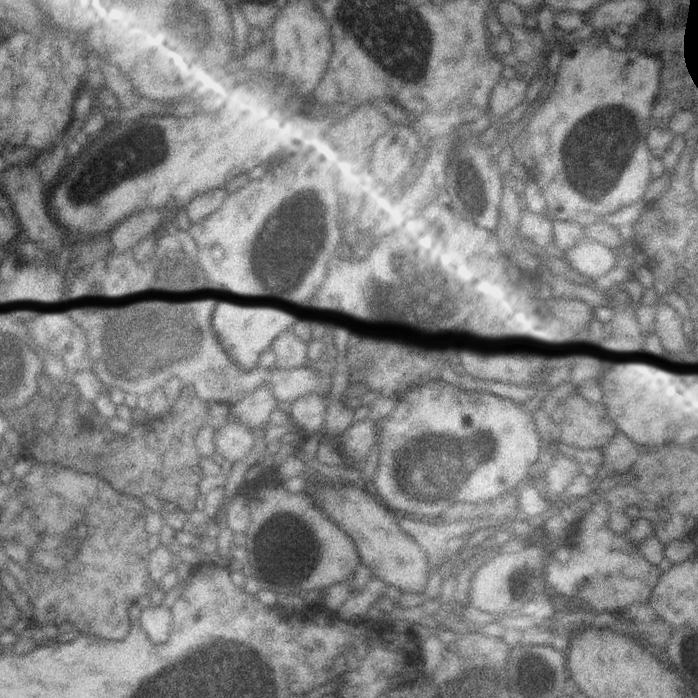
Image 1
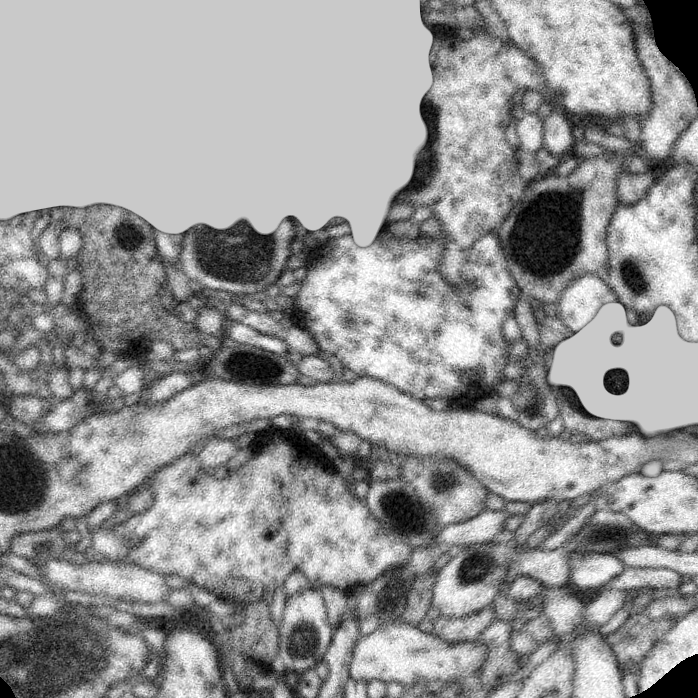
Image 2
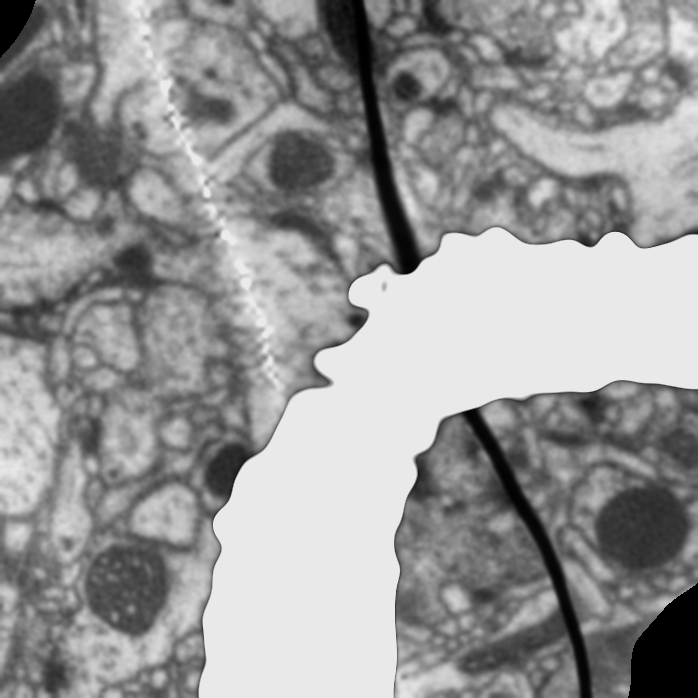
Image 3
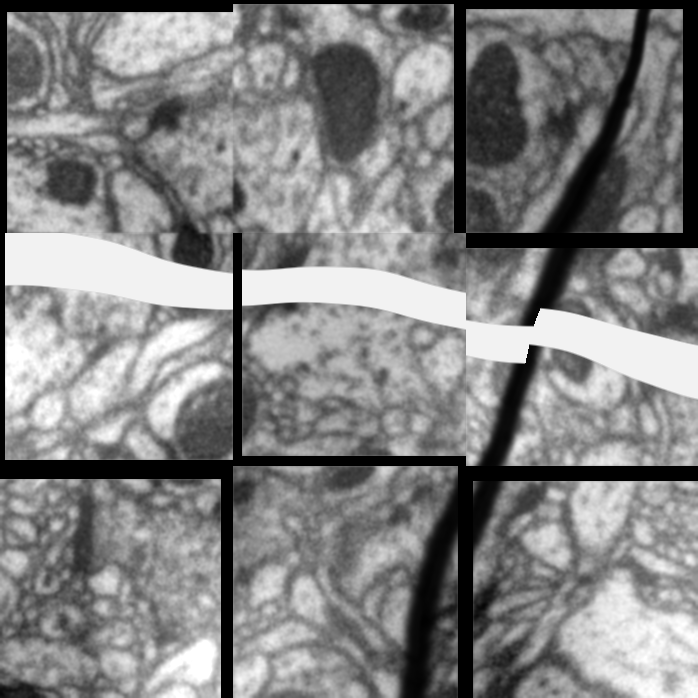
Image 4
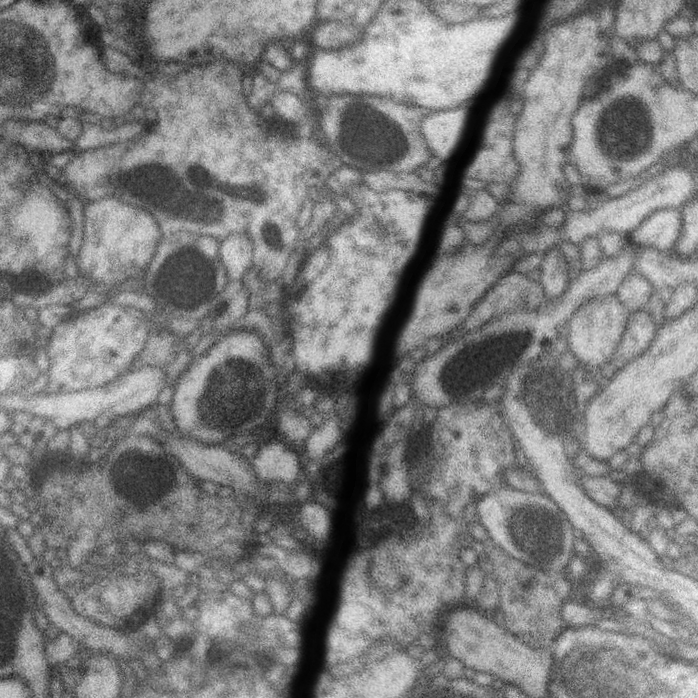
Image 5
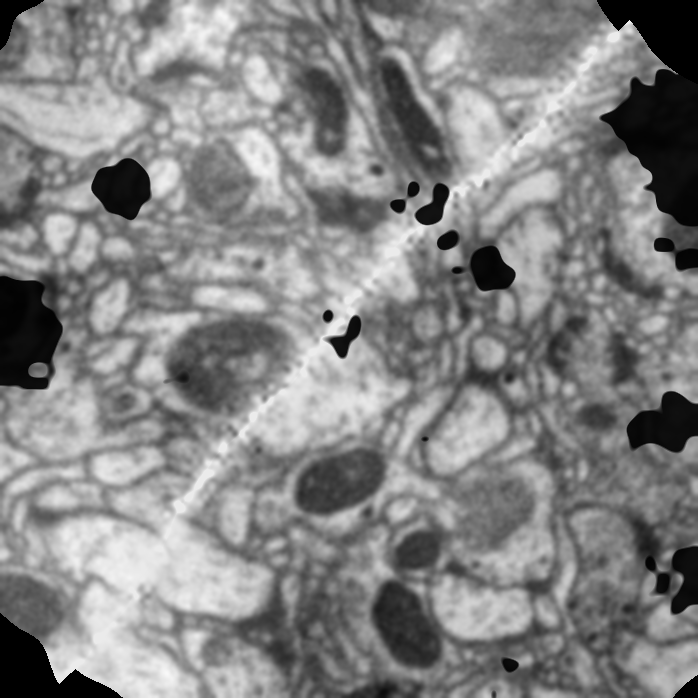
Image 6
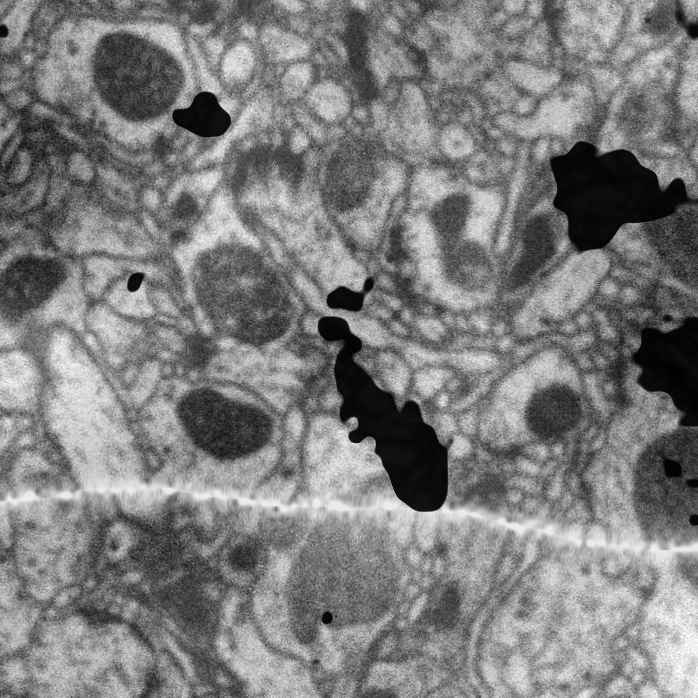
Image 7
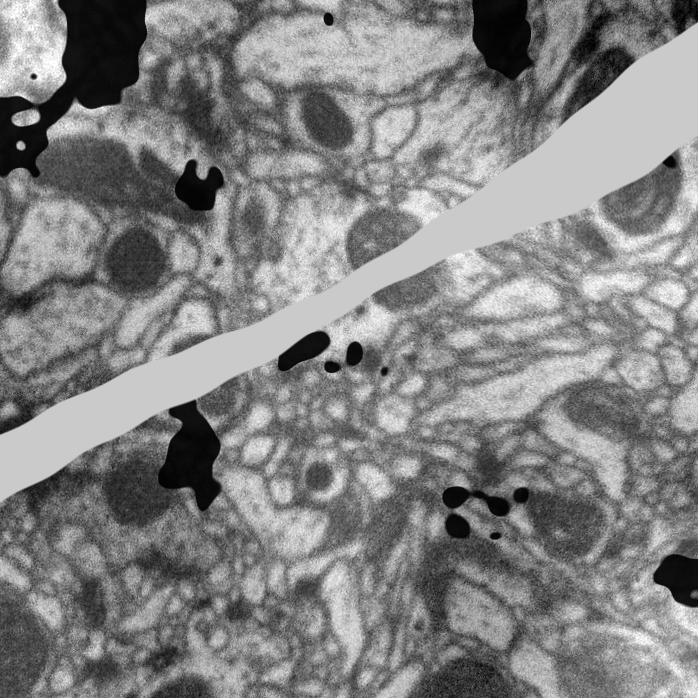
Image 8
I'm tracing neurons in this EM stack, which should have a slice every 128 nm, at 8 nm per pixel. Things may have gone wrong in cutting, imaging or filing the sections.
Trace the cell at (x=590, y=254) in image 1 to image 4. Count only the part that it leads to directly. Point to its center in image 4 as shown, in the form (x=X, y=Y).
(x=638, y=227)

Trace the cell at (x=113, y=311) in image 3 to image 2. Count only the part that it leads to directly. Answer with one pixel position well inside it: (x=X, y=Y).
(x=557, y=136)

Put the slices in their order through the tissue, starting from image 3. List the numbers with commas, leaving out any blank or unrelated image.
3, 4, 2, 5, 8, 6, 7, 1

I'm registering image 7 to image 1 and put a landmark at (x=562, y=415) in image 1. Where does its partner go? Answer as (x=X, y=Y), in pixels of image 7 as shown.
(x=409, y=151)

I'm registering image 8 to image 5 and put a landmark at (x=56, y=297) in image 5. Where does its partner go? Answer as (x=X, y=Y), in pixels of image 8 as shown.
(x=5, y=296)

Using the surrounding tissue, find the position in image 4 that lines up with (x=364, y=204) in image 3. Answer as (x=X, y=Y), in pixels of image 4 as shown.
(x=478, y=304)

